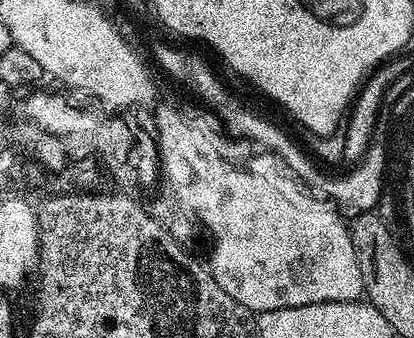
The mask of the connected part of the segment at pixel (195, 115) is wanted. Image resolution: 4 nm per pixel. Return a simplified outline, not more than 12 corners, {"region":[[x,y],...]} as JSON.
{"region":[[158,107],[160,167],[254,314],[360,301],[338,205],[224,160],[209,109]]}

